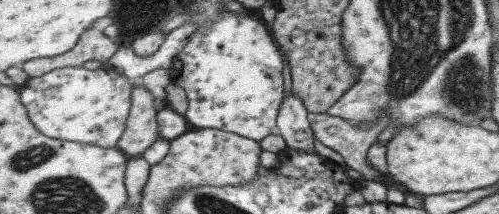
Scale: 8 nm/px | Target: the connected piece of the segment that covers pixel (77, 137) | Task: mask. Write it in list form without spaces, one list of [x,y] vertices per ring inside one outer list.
[[[109,66],[88,70],[84,67],[65,67],[52,70],[40,76],[30,77],[20,91],[22,102],[28,108],[30,119],[36,123],[36,127],[51,138],[66,141],[82,142],[105,148],[118,147],[125,129],[128,128],[128,120],[132,113],[134,87],[132,79],[120,71]]]

